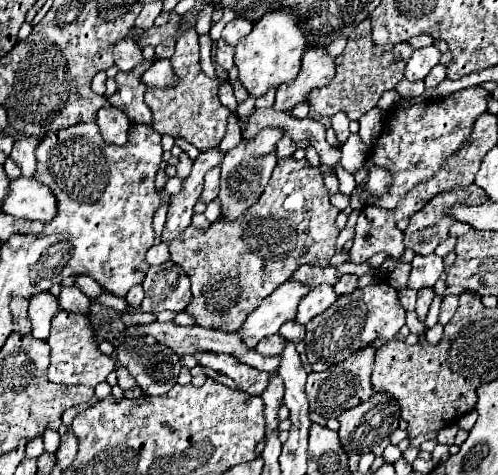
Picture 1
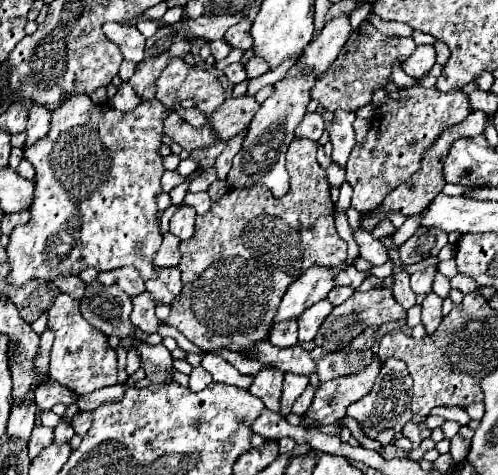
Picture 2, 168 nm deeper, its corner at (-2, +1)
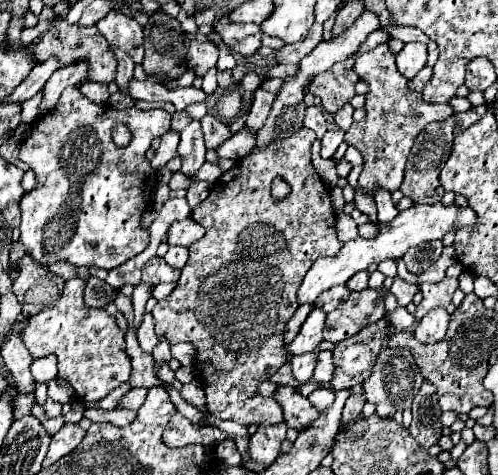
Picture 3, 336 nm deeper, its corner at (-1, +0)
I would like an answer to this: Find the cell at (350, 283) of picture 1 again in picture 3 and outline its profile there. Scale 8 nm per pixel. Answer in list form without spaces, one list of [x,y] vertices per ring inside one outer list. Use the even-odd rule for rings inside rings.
[[[336,285],[334,289],[326,289],[326,293],[320,293],[320,297],[314,305],[320,307],[324,313],[330,313],[330,311],[338,309],[348,299],[348,295],[350,295],[350,291],[346,289],[346,285]]]

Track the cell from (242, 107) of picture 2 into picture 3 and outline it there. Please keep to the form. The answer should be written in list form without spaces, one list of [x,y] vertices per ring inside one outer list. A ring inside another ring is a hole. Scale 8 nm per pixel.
[[[206,115],[202,121],[202,133],[204,133],[204,141],[206,141],[206,149],[214,149],[220,143],[224,143],[226,139],[230,139],[230,129],[228,125],[220,123],[218,117],[214,115]]]

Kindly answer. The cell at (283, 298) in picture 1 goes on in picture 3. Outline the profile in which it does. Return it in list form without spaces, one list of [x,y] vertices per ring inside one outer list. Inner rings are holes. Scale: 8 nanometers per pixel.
[[[442,203],[438,205],[414,205],[406,211],[400,211],[388,225],[378,223],[378,235],[372,239],[356,237],[348,243],[342,245],[338,255],[334,257],[320,257],[314,261],[310,271],[306,273],[302,285],[300,285],[300,303],[314,303],[318,295],[334,285],[346,283],[354,273],[368,269],[372,263],[380,263],[384,259],[400,259],[410,247],[416,247],[426,241],[442,239],[450,229],[460,229],[464,225],[472,225],[474,221],[474,211],[472,209],[458,209],[456,205],[444,207]]]

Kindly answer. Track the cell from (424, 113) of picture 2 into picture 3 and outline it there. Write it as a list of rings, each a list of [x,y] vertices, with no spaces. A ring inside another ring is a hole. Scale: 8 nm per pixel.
[[[378,45],[368,53],[362,53],[354,61],[354,71],[360,81],[368,83],[366,93],[366,117],[346,131],[346,143],[356,147],[364,155],[364,171],[360,175],[360,185],[364,191],[374,193],[382,187],[396,191],[404,177],[406,157],[414,145],[414,137],[430,123],[442,121],[452,115],[448,103],[426,103],[420,93],[408,89],[406,77],[402,77],[394,63],[394,53],[388,45]]]

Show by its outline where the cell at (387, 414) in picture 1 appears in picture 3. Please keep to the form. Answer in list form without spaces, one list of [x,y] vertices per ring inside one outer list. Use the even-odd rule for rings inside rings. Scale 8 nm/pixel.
[[[384,347],[380,351],[380,355],[376,357],[376,363],[372,367],[372,375],[364,381],[364,389],[366,389],[366,399],[370,403],[376,403],[376,413],[380,417],[392,417],[398,409],[406,409],[412,405],[414,399],[414,387],[418,389],[422,385],[422,373],[416,365],[414,369],[414,357],[410,353],[410,349],[406,347]]]

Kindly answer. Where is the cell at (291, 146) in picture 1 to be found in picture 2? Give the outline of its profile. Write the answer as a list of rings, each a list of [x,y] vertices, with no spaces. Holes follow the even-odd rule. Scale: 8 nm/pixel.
[[[313,112],[313,114],[305,114],[305,118],[299,122],[299,126],[295,130],[295,136],[297,138],[309,138],[309,140],[317,142],[321,138],[323,130],[325,130],[323,118],[317,112]]]

